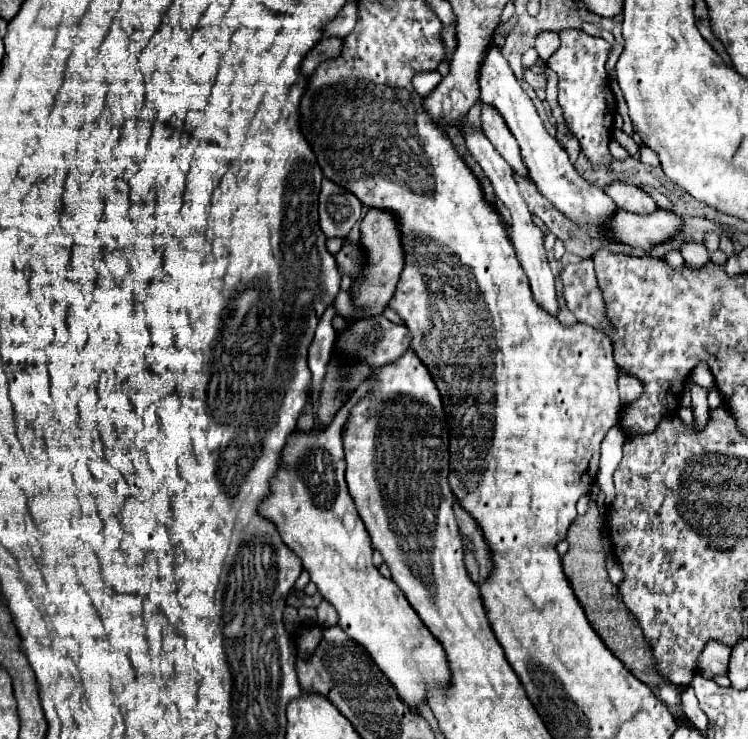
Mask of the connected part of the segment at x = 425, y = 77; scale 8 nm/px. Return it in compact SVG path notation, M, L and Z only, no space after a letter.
M428 71L428 73L418 73L418 75L414 75L412 83L414 83L414 89L416 89L422 97L426 97L426 95L440 83L440 79L442 79L442 75L440 75L438 71Z

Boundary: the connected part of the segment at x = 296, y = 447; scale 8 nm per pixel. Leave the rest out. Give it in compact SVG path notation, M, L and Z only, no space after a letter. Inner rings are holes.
M340 409L334 421L318 431L298 433L294 431L284 449L278 463L278 471L270 479L270 493L266 501L258 507L262 517L274 521L282 541L288 545L292 553L302 559L302 567L308 571L310 581L316 583L318 593L336 607L340 615L340 627L362 645L370 657L376 661L380 671L392 681L402 701L408 707L420 707L426 701L428 689L440 685L444 687L450 681L450 669L446 663L446 655L442 651L440 641L434 641L434 635L420 621L416 611L410 607L406 597L400 593L398 585L392 579L380 575L380 571L372 563L372 543L366 533L366 527L356 513L354 501L348 493L344 481L344 449L342 449L342 427L348 417L348 409Z

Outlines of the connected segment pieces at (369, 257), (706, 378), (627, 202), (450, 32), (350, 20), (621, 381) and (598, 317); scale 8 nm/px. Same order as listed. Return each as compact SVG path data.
M368 209L368 213L360 223L360 241L362 241L362 249L366 249L366 273L362 273L362 277L358 277L358 281L352 283L352 289L350 289L352 305L360 313L354 313L350 321L382 315L382 311L386 309L388 301L394 295L396 283L404 267L404 251L400 245L398 221L394 219L392 213L380 211L380 209Z
M700 363L698 369L692 371L692 379L690 379L690 381L692 381L692 383L698 383L700 387L706 387L708 391L714 387L714 377L712 377L710 369L708 369L704 363Z
M614 181L614 183L606 185L604 191L608 193L608 197L610 197L620 209L626 209L626 211L630 211L630 213L642 215L642 213L652 213L652 211L658 209L656 201L654 201L650 195L646 195L644 191L640 191L638 187L634 187L634 185Z
M444 27L444 29L442 29L442 43L444 43L444 47L446 47L444 59L450 61L452 53L456 51L456 45L458 45L458 41L456 41L456 31L454 31L452 27Z
M346 1L346 5L340 9L340 13L334 17L334 21L330 21L330 25L326 25L326 29L322 29L324 37L340 37L344 39L356 25L358 19L358 7L354 1Z
M620 373L618 377L618 387L620 387L620 401L628 403L634 401L636 397L642 395L642 383L636 377L630 377L626 373Z
M592 259L566 265L560 277L564 281L566 307L576 315L576 319L592 325L598 331L608 331L610 321L606 319L606 309L596 283Z

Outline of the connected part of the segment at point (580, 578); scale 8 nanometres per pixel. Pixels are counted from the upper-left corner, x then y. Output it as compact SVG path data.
M590 503L586 515L578 517L570 525L568 539L566 539L570 543L570 549L562 557L564 573L576 593L580 605L584 607L590 625L598 631L598 635L602 637L606 647L632 671L632 675L636 675L642 683L646 683L660 697L660 689L666 687L668 681L664 677L660 677L660 673L654 669L654 655L650 653L650 645L646 645L646 639L642 637L642 629L638 629L636 617L626 609L626 605L620 599L618 587L614 587L608 579L606 549L604 549L604 535L602 535L600 523L602 523L602 519L600 519L598 507L596 507L596 503Z

